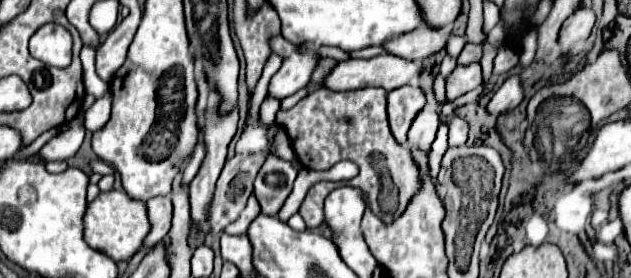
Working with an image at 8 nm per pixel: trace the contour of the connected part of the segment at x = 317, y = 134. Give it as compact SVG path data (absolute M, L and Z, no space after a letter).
M318 87L308 97L304 97L302 101L298 101L292 109L288 109L288 111L280 109L274 123L286 129L286 133L288 133L288 137L292 141L292 147L296 151L296 159L300 161L302 167L314 169L314 171L326 171L334 163L348 159L348 161L356 163L358 169L360 169L360 173L354 179L350 179L350 181L338 181L338 183L334 183L334 181L318 181L316 185L312 185L308 189L306 199L304 199L304 203L302 203L302 207L298 211L302 215L302 219L306 221L308 229L316 229L322 223L326 223L326 219L324 219L324 199L328 197L330 191L334 191L334 189L338 189L342 185L356 185L356 187L360 187L368 195L370 205L374 205L374 207L378 205L376 215L384 223L392 223L394 219L398 219L398 215L402 215L402 211L406 211L406 207L410 205L410 199L418 193L422 171L414 163L414 157L410 155L410 151L406 147L402 147L394 139L394 135L390 133L388 119L386 119L386 91L384 89L330 91L326 87Z

